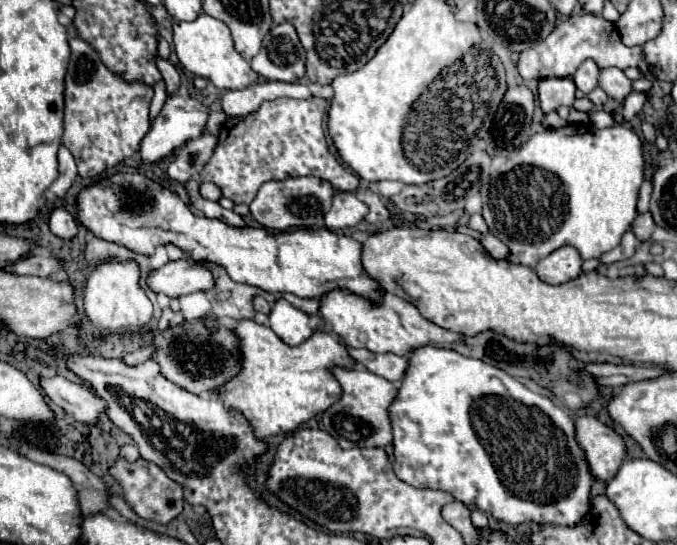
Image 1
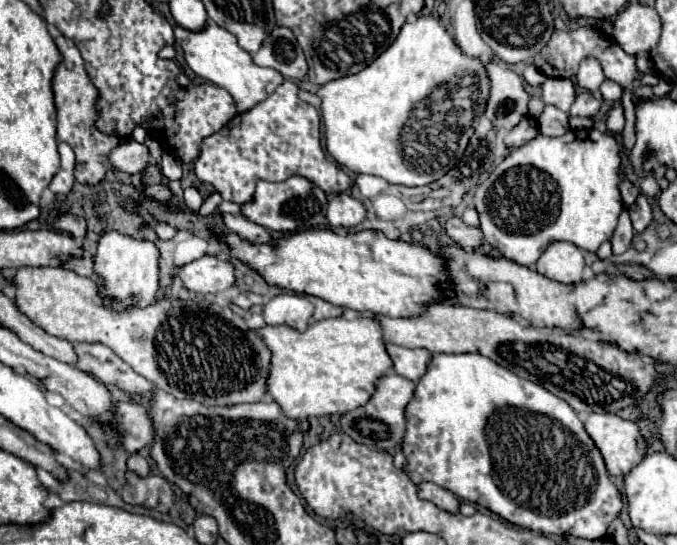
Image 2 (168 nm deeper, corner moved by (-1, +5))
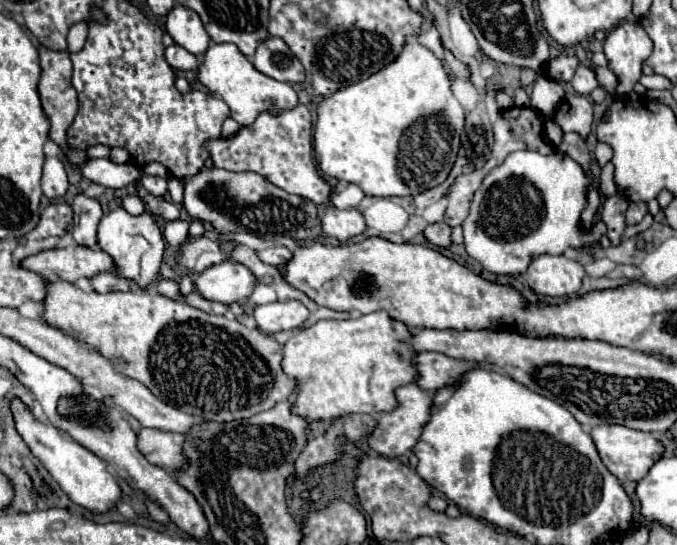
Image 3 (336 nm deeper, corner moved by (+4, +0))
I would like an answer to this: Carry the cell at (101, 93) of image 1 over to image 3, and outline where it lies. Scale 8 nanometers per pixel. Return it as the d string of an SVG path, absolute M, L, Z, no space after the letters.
M39 47L39 59L41 59L41 79L39 79L39 95L41 95L41 103L43 103L43 111L51 121L51 129L49 129L49 139L53 139L69 157L69 161L73 165L83 165L87 161L85 151L77 151L77 149L69 149L67 145L67 127L73 123L73 117L77 113L77 91L71 85L71 59L67 51L51 51L47 47Z

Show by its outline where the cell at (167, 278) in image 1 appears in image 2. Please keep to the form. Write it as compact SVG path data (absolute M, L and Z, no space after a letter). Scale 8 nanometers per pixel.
M202 256L176 270L176 278L182 280L184 288L196 294L214 294L234 286L234 268L230 262Z

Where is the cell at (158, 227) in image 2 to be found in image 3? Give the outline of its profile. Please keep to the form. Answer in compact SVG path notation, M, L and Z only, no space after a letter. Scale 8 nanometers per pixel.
M127 195L123 197L123 209L131 215L141 215L145 211L145 203L137 195Z

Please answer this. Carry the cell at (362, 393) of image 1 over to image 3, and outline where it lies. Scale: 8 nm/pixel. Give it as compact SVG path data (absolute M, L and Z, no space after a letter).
M409 383L409 385L403 385L403 387L397 389L397 401L399 401L399 407L391 413L381 413L379 415L379 425L367 437L369 445L379 455L385 455L385 457L401 457L415 447L415 443L421 437L421 429L429 421L429 413L431 413L431 405L433 405L433 393L421 389L415 383Z

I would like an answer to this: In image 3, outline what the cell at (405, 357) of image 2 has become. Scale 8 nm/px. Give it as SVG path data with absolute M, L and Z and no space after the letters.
M417 353L415 367L419 371L417 385L427 391L439 391L445 385L457 383L461 373L467 373L473 367L479 367L481 363L451 359L443 353Z

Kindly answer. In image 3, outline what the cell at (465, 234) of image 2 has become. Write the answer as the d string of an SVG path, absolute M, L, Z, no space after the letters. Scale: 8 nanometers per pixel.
M433 223L427 225L427 229L423 231L423 235L427 237L429 243L437 245L437 247L449 247L451 245L451 227L445 223Z

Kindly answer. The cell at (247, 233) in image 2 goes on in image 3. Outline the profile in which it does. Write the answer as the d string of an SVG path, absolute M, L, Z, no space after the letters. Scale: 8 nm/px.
M271 247L271 249L265 249L265 251L259 251L257 253L259 259L271 267L285 267L287 261L293 257L293 253L285 247Z

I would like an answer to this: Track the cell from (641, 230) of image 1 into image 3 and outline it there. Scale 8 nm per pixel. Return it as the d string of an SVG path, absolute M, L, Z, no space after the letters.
M639 201L639 203L629 203L627 213L625 213L625 217L627 217L627 225L635 225L635 223L639 223L639 221L645 217L645 213L647 213L647 205L645 205L643 201Z

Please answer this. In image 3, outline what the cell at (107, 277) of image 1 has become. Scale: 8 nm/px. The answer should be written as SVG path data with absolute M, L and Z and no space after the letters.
M113 207L101 221L99 221L99 247L107 251L115 259L117 275L137 281L141 287L147 287L155 281L159 271L165 241L155 217L145 211L141 215L129 215L123 207Z

